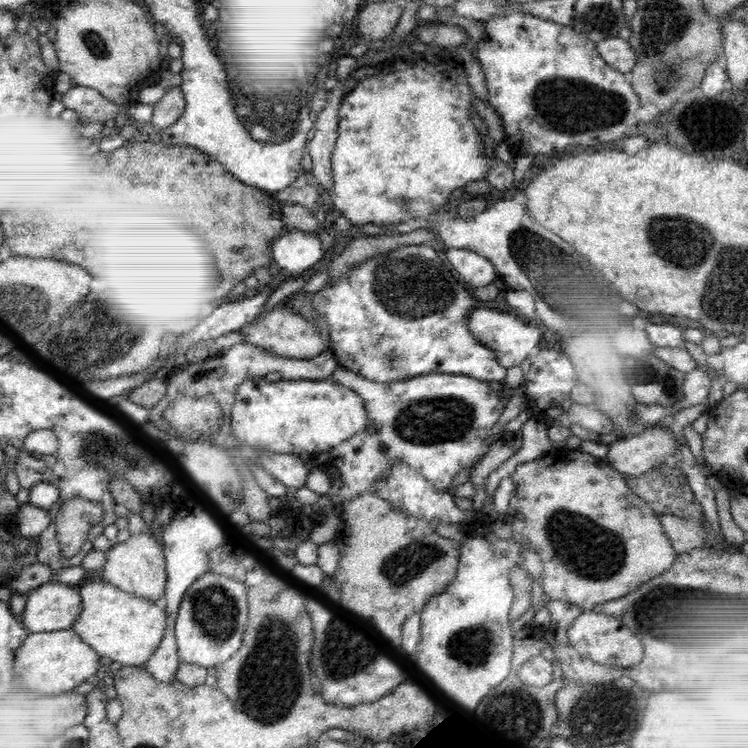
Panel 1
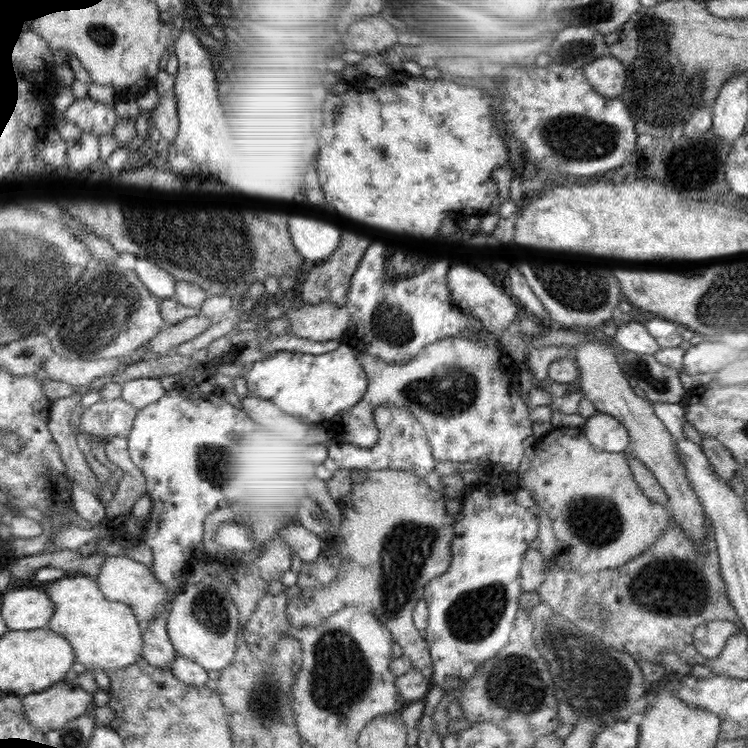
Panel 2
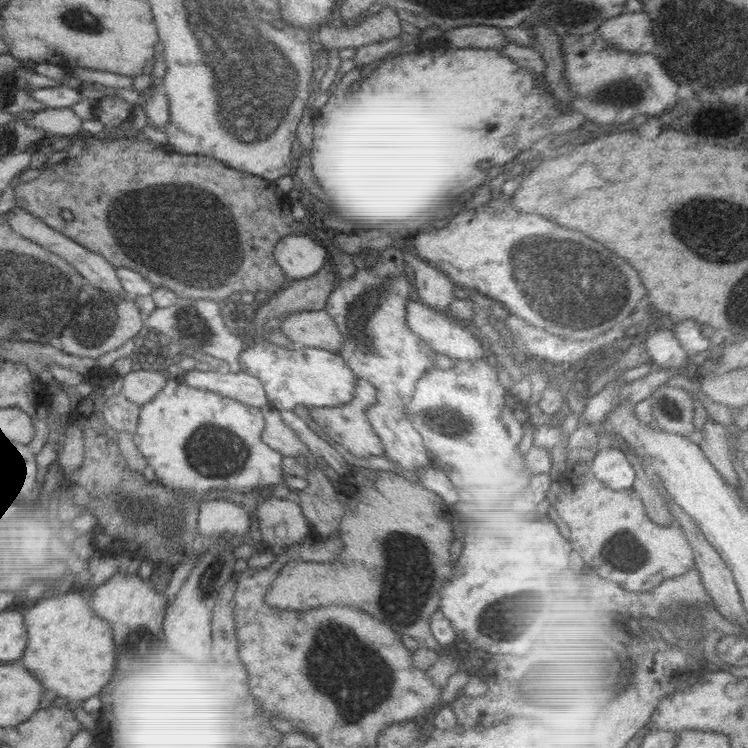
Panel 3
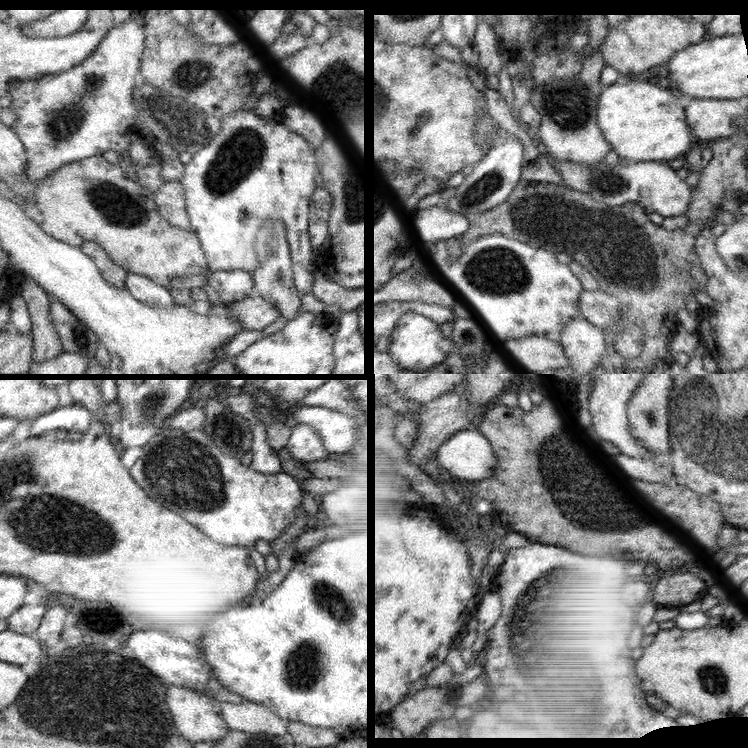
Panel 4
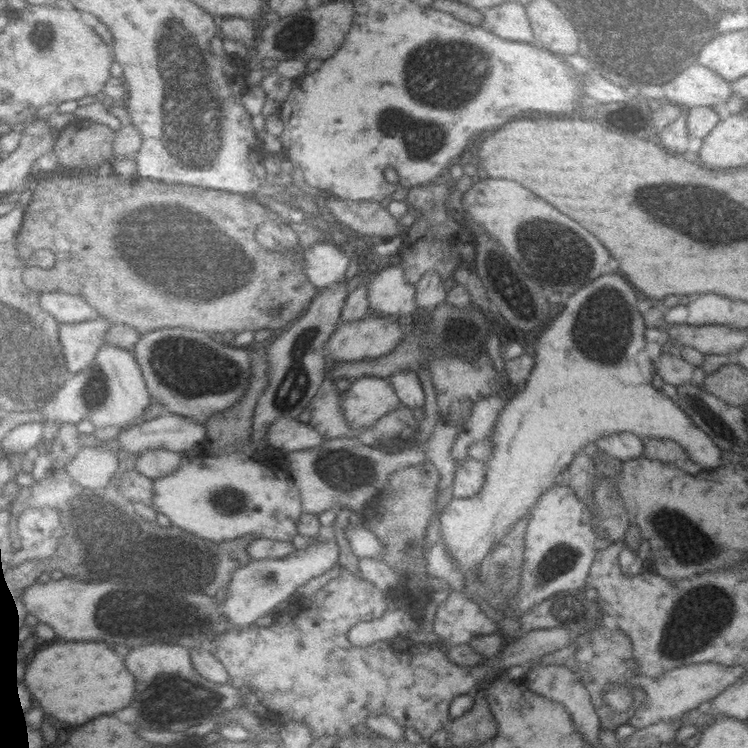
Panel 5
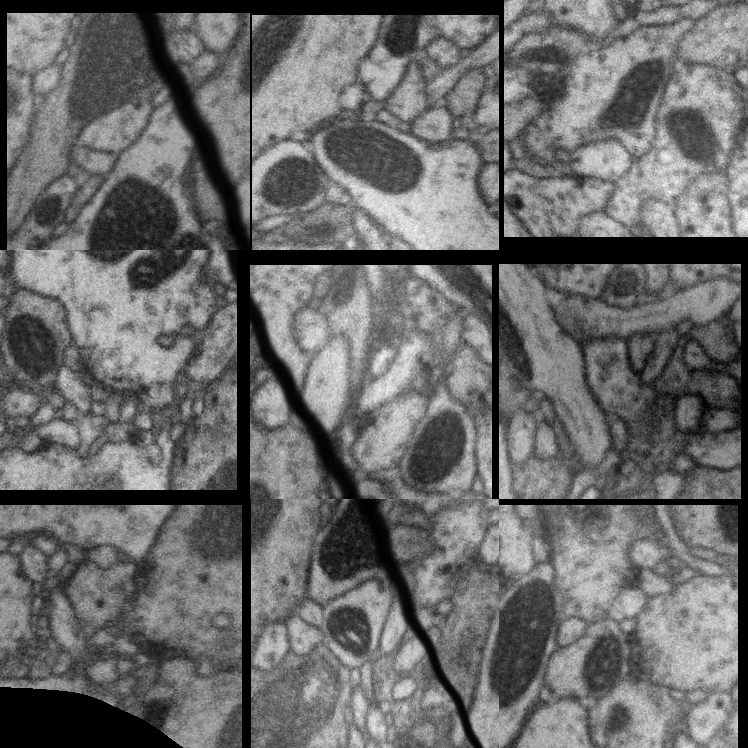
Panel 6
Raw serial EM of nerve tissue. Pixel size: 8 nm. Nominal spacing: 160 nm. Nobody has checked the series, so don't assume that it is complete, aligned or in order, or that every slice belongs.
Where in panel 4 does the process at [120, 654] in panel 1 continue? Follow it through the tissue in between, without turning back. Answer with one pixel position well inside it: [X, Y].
[642, 122]

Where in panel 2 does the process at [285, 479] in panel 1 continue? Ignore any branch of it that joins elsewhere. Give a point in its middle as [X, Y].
[263, 412]

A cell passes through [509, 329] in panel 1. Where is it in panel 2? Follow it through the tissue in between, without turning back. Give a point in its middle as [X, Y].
[473, 293]

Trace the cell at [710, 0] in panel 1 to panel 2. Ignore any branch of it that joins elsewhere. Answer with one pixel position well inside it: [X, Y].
[724, 7]

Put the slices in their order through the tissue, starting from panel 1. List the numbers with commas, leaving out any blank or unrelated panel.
1, 2, 3, 4, 5, 6

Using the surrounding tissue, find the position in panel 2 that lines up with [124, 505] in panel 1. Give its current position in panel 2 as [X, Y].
[109, 513]

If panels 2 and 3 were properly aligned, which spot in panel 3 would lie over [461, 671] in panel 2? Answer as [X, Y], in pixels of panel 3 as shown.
[489, 678]

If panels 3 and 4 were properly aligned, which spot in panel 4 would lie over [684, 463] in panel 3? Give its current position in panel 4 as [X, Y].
[69, 292]

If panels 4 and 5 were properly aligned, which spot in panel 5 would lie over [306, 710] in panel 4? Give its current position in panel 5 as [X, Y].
[448, 34]

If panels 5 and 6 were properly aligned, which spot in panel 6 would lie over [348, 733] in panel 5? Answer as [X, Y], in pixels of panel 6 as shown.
[675, 515]

